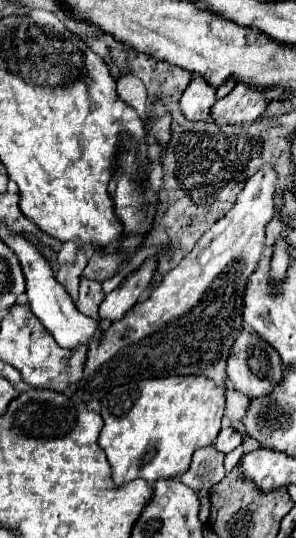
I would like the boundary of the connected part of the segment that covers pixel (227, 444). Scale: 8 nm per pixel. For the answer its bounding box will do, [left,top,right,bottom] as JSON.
[215,428,241,452]

